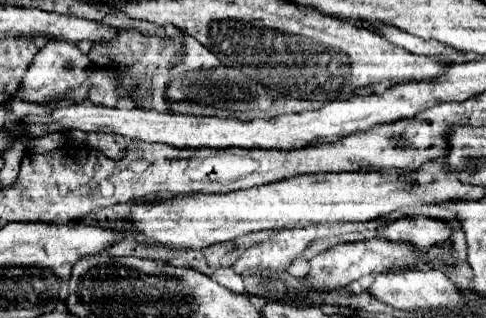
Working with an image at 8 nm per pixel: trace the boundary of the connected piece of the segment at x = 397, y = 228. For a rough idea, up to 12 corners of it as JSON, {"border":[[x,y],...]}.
{"border":[[417,216],[381,224],[377,236],[417,250],[451,240],[449,222]]}

